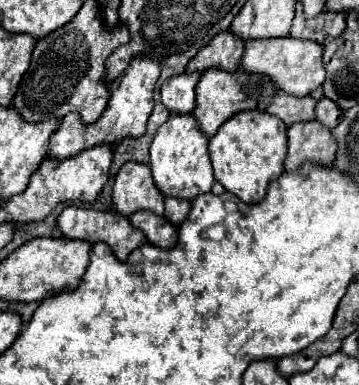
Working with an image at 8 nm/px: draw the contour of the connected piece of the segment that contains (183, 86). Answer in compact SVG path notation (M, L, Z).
M181 73L175 75L161 85L163 105L173 113L191 113L195 107L195 85L199 81L199 73Z

